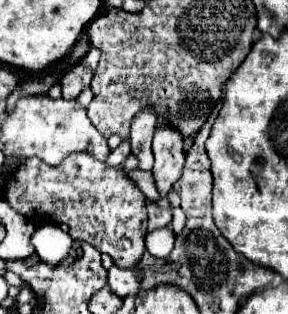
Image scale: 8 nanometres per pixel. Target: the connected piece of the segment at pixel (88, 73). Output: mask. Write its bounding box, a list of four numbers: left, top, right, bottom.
[61,46,101,100]

